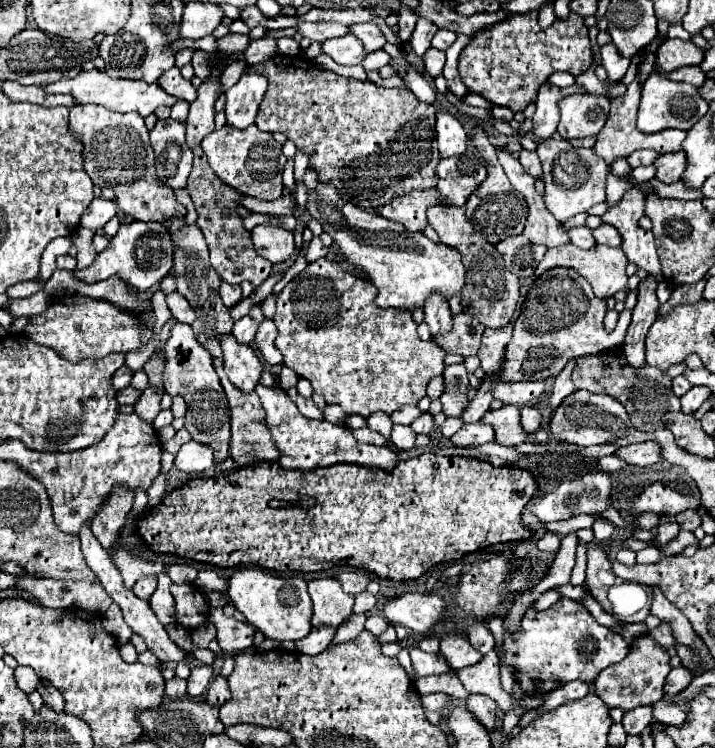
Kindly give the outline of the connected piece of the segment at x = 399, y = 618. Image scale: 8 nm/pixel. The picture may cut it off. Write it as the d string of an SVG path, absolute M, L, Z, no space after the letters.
M406 592L388 600L382 608L382 616L386 616L390 624L402 624L424 636L442 618L444 610L444 600L436 594Z

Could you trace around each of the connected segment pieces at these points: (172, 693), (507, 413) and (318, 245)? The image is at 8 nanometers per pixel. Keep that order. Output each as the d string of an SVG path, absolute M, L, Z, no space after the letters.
M172 678L166 682L166 696L168 698L184 698L186 696L186 680Z
M514 404L488 412L482 418L482 422L492 422L494 430L496 430L496 442L502 446L522 444L528 438L528 434L524 432L524 428L520 424L520 408Z
M312 238L312 242L306 246L306 248L300 248L300 250L304 250L306 252L306 258L308 258L308 262L314 262L314 260L318 260L318 258L322 258L322 256L326 256L328 254L328 248L322 244L322 240L320 238Z

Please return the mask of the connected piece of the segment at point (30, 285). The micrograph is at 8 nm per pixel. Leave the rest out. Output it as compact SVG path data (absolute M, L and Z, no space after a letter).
M34 280L34 282L18 282L18 284L10 286L10 290L6 290L6 296L8 298L26 298L26 296L36 294L42 288L44 288L44 284L38 282L38 280Z

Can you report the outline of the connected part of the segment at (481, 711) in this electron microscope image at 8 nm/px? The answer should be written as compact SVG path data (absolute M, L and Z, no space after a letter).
M470 694L470 698L464 702L466 710L486 726L488 732L496 728L496 702L482 694Z

